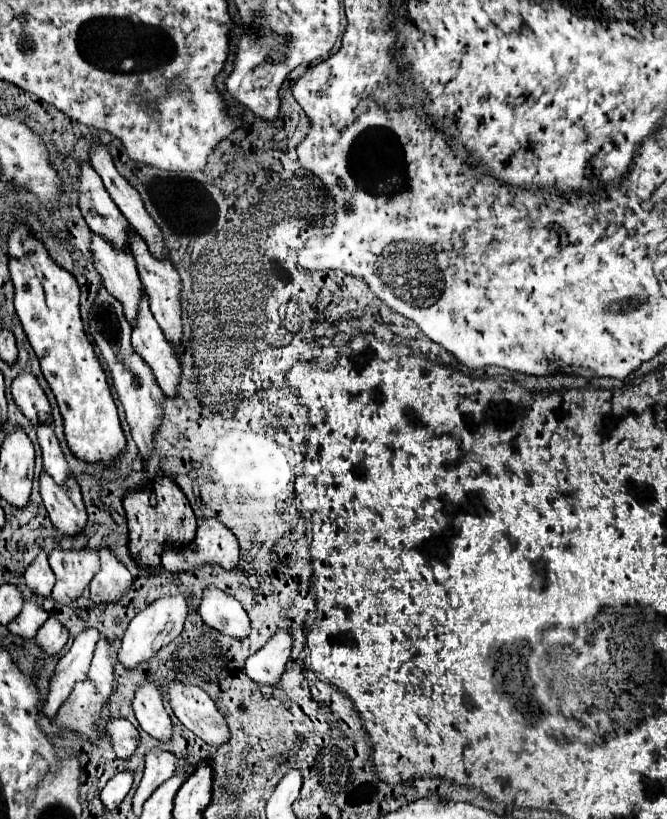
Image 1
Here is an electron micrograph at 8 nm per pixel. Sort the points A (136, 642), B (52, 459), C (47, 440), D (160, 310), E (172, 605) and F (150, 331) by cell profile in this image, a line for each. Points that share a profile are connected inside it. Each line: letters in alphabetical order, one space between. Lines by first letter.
A E
B C
D
F

